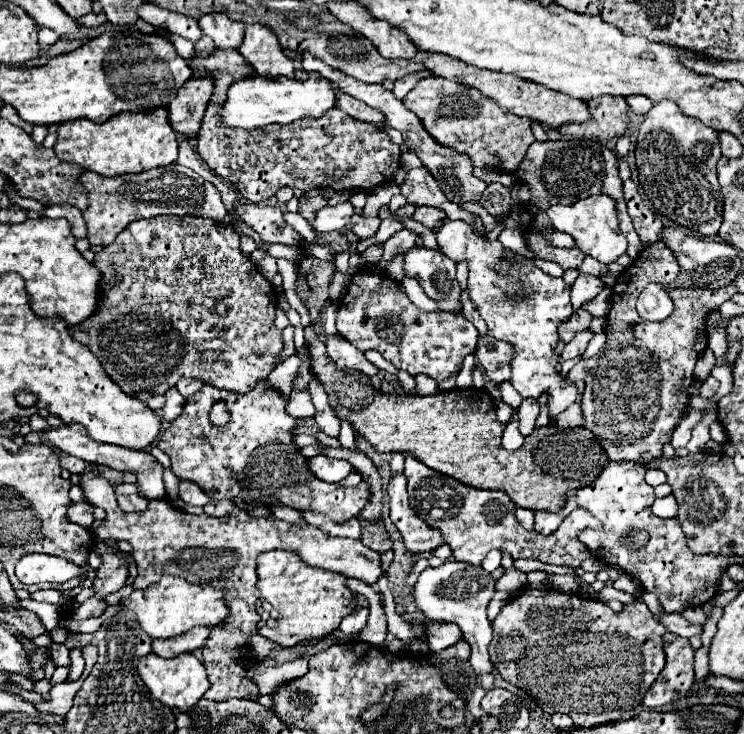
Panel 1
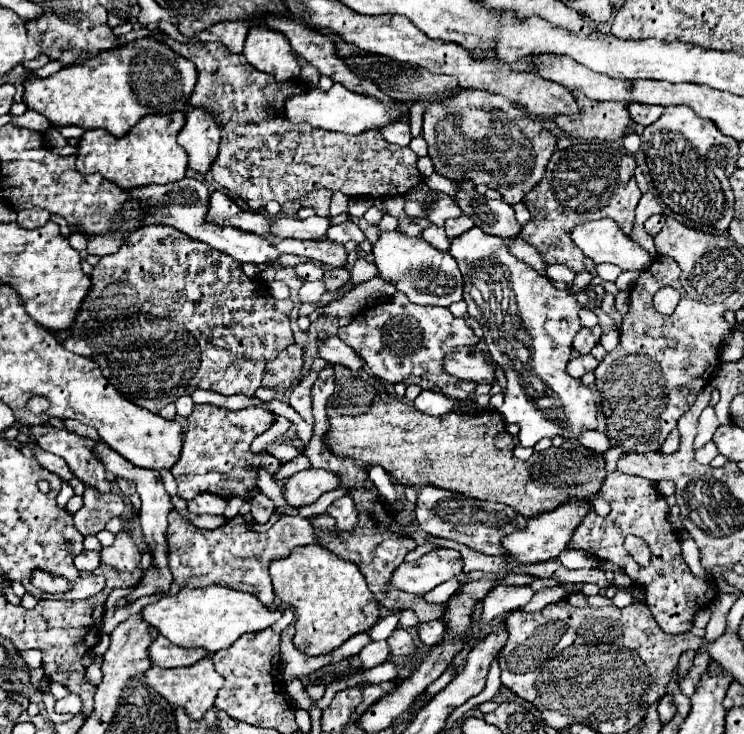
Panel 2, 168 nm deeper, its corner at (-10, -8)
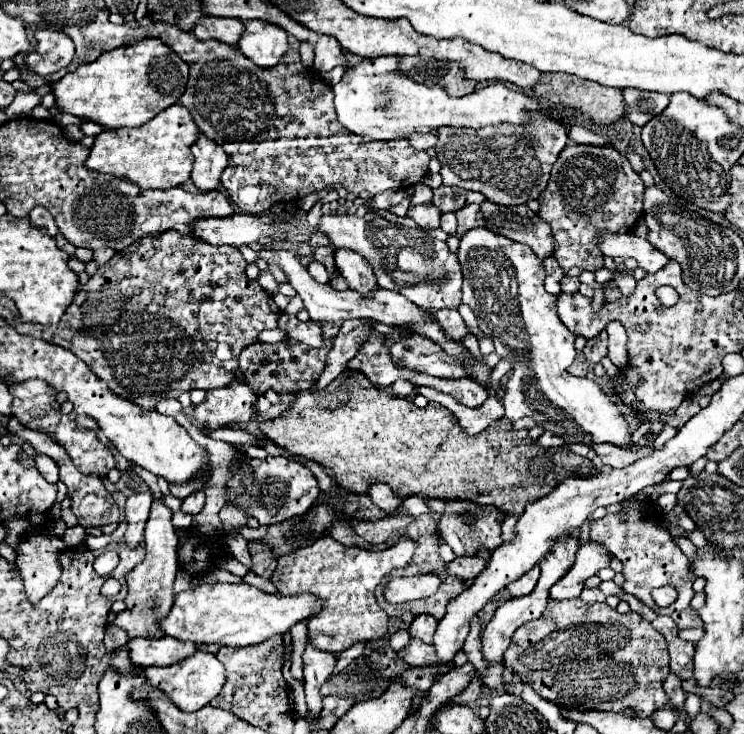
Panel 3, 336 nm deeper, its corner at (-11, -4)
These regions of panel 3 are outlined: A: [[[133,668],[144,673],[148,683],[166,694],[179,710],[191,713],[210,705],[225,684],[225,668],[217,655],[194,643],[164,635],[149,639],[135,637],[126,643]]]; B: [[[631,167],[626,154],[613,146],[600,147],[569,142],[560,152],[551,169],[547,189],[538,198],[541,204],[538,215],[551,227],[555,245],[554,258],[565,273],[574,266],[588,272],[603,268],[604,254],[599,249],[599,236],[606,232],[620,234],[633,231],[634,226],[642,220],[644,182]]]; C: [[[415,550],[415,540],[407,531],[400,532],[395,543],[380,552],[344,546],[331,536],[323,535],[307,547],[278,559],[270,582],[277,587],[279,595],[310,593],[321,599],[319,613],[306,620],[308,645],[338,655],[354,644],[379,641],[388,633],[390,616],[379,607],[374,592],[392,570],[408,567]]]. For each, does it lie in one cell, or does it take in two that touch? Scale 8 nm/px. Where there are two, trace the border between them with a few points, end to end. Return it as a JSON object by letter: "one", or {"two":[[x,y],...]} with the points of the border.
{"A":{"two":[[200,647],[190,655],[170,665],[149,665],[142,671]]},"B":"one","C":"one"}

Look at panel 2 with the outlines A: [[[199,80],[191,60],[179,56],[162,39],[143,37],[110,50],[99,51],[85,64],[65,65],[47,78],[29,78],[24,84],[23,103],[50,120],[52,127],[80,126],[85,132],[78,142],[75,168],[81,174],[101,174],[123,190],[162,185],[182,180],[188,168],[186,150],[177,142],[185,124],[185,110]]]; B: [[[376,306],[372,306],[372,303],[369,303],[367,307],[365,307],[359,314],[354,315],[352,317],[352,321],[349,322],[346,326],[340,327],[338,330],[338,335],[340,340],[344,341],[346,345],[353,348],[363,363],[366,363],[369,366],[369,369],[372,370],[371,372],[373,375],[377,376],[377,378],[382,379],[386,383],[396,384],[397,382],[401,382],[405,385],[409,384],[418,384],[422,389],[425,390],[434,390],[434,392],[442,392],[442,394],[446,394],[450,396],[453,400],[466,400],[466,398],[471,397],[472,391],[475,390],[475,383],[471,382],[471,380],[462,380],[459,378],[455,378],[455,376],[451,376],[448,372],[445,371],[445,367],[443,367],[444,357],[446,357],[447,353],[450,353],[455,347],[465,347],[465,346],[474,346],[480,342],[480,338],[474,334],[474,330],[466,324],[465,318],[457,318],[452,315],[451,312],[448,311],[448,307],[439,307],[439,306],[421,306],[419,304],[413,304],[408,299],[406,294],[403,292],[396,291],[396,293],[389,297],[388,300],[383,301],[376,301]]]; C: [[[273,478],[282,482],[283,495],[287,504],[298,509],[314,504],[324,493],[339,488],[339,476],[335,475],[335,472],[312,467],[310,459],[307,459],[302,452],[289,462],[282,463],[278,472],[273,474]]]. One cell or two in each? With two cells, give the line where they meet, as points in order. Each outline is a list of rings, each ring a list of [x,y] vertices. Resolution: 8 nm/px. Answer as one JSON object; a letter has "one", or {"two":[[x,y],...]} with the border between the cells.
{"A":{"two":[[184,111],[145,115],[119,136],[96,128],[85,131]]},"B":"one","C":{"two":[[311,467],[291,474],[282,482]]}}

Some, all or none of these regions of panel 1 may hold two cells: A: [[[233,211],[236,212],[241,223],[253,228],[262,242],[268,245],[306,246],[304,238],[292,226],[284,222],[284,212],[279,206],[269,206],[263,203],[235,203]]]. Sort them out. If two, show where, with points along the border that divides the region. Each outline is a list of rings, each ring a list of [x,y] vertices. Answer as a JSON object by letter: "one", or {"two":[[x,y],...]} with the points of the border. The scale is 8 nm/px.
{"A":"one"}

